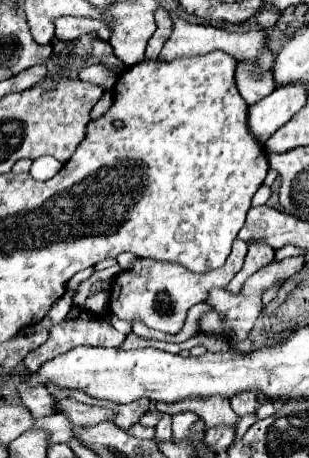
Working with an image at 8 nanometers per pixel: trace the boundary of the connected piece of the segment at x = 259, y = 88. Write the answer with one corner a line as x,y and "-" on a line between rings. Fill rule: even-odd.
242,62
237,66
236,84
243,100
249,106
269,96
275,90
275,84
271,82
271,72
253,74
247,62

